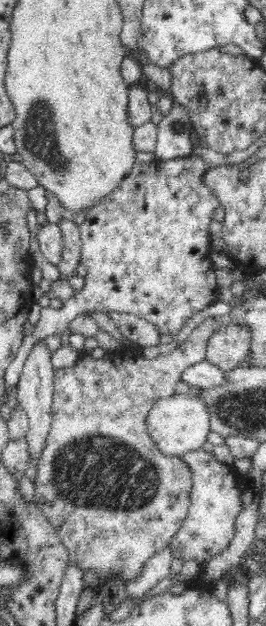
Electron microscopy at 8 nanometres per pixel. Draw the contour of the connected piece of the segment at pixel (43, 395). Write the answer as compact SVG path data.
M43 338L33 346L31 354L27 356L25 360L20 379L17 384L17 400L18 404L27 413L28 427L26 434L26 441L28 444L28 454L30 458L35 462L35 466L38 466L38 462L41 459L41 452L45 448L45 440L49 436L49 430L51 430L51 418L52 418L52 402L54 393L54 366L51 360L51 351L45 346Z

